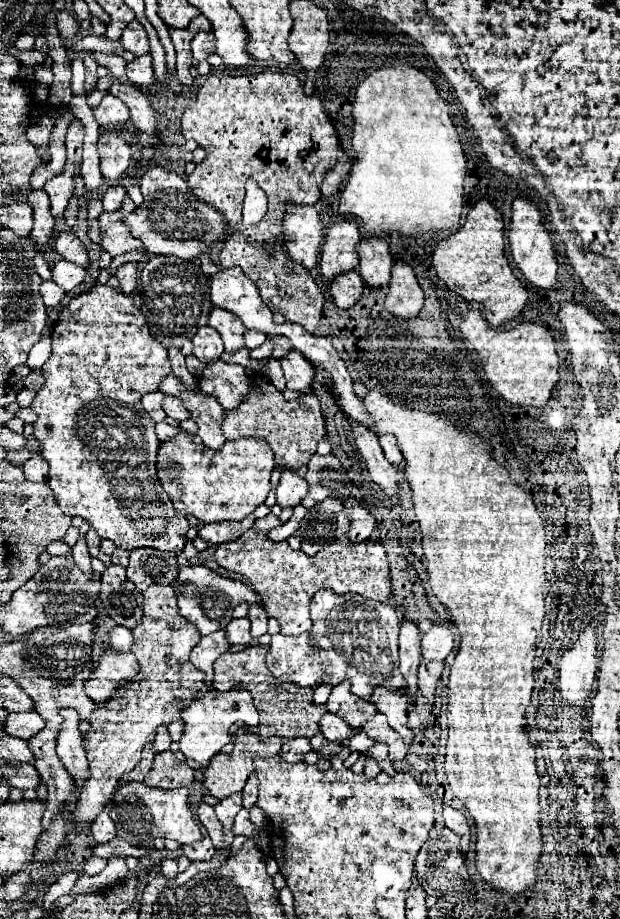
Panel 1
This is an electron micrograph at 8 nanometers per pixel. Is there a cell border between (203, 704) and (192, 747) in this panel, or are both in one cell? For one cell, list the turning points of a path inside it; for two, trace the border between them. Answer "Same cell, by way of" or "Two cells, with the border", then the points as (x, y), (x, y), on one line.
Same cell, by way of (201, 727)

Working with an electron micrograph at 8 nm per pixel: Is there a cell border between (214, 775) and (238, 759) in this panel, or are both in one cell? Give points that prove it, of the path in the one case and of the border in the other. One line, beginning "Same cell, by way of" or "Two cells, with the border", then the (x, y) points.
Same cell, by way of (227, 769)

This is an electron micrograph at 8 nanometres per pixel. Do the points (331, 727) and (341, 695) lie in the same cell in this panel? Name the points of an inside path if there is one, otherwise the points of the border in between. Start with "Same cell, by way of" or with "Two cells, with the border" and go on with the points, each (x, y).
Two cells, with the border (328, 712), (335, 713), (344, 721), (347, 721), (348, 725), (357, 730)

